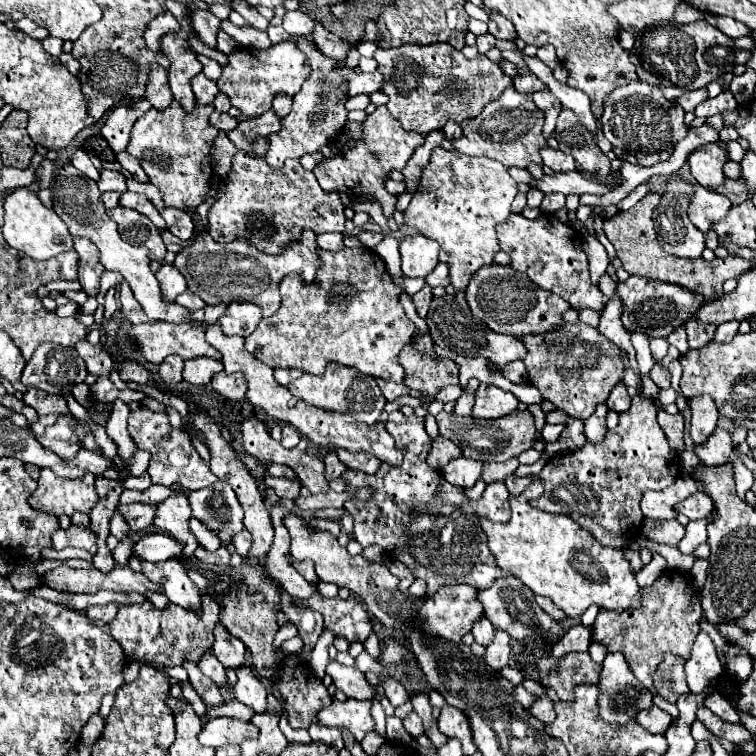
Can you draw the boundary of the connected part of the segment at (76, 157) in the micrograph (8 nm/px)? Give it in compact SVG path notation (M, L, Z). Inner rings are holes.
M78 149L78 151L72 155L70 163L72 163L80 173L84 173L86 177L90 177L90 179L98 181L98 177L100 177L100 175L98 175L98 169L92 165L92 161L90 161L90 157L88 157L88 153L86 153L86 151Z

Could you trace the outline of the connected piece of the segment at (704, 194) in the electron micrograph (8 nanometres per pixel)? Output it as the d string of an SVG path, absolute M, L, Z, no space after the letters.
M696 183L694 187L696 187L696 191L690 195L688 217L702 233L706 233L706 231L710 231L710 223L722 219L728 213L728 209L732 207L732 203L726 195L706 189L700 183Z

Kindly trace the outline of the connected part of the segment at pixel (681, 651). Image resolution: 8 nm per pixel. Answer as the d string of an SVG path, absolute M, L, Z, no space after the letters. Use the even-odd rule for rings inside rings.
M664 571L650 587L642 589L644 607L632 611L600 611L592 625L592 641L604 645L608 653L620 651L630 663L630 671L642 681L644 687L652 687L652 675L664 653L676 653L684 659L690 657L694 639L698 635L700 591L690 575L676 571Z

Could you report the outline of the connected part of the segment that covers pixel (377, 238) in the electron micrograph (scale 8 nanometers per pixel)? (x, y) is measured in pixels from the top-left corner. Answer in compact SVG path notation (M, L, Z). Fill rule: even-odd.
M360 231L360 233L358 233L358 241L360 241L364 247L374 249L374 247L382 241L382 235L376 233L376 231Z

